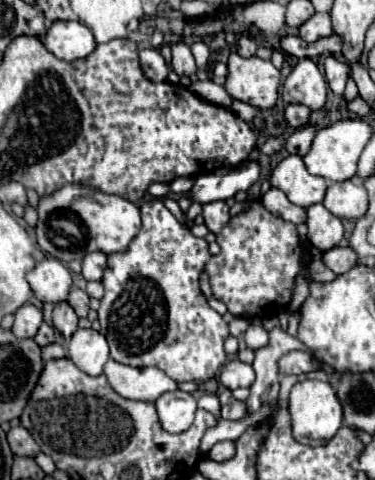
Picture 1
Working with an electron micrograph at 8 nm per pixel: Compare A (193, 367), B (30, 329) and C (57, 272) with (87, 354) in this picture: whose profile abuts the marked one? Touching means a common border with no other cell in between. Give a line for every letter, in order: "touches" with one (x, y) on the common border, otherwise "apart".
A: touches (106, 342)
B: apart
C: apart

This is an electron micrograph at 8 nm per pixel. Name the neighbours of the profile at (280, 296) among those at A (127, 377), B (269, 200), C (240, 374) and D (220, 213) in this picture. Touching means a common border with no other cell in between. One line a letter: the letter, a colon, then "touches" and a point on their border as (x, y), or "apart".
A: apart
B: touches (276, 214)
C: apart
D: touches (225, 224)

